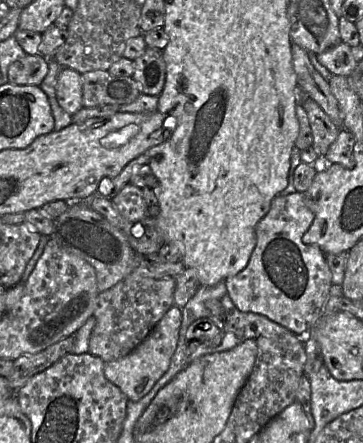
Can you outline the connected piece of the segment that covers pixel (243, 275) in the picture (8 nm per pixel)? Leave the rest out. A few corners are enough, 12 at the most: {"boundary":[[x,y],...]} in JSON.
{"boundary":[[296,191],[256,226],[247,266],[225,280],[237,309],[300,337],[323,318],[331,272],[302,241]]}

